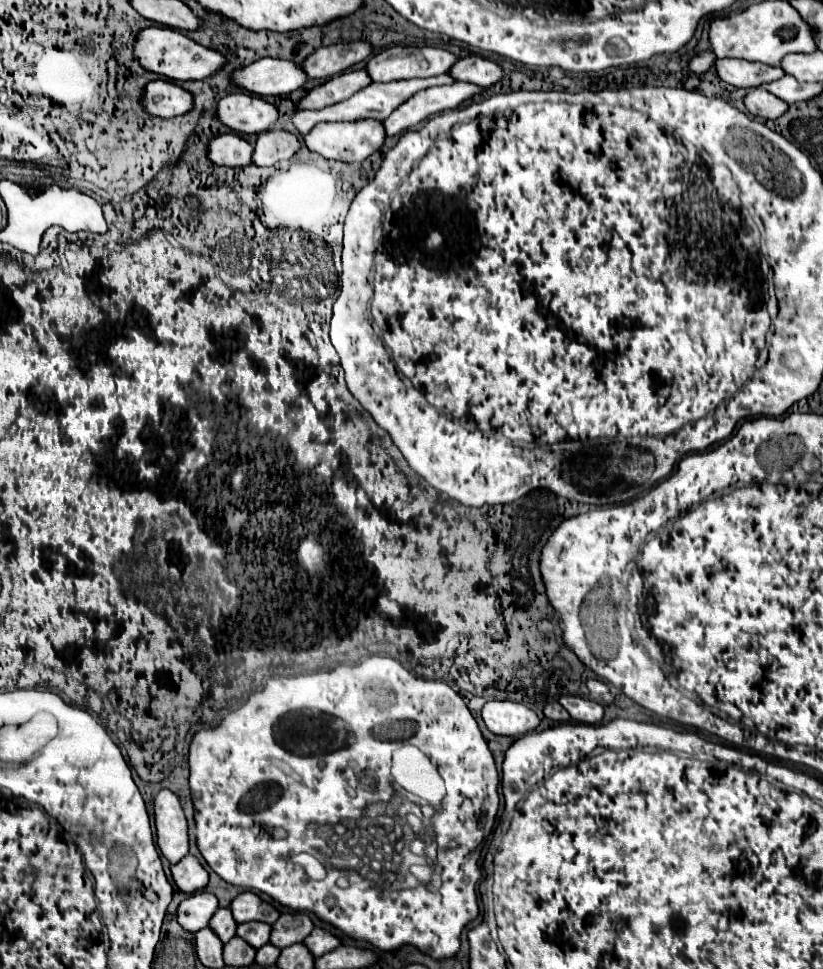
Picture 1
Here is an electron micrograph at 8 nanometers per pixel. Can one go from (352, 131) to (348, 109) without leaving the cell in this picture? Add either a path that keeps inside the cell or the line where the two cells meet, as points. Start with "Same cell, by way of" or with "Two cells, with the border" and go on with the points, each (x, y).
Two cells, with the border (301, 138), (304, 135), (307, 135), (317, 124), (323, 122), (357, 122), (357, 120), (364, 119), (382, 121)

